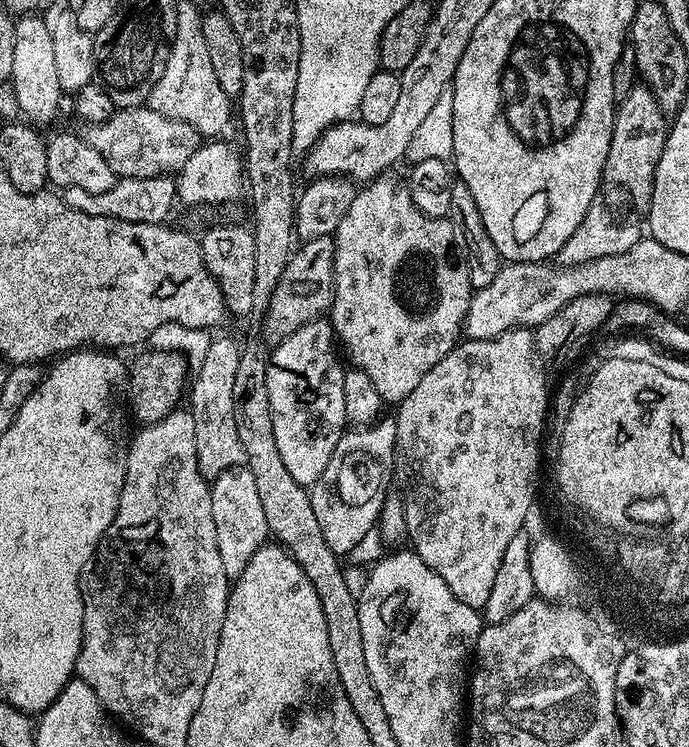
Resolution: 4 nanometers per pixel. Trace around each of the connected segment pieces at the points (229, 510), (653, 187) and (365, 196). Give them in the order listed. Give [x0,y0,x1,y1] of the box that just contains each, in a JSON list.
[[211,466,270,578],[603,82,666,212],[330,170,474,406]]

